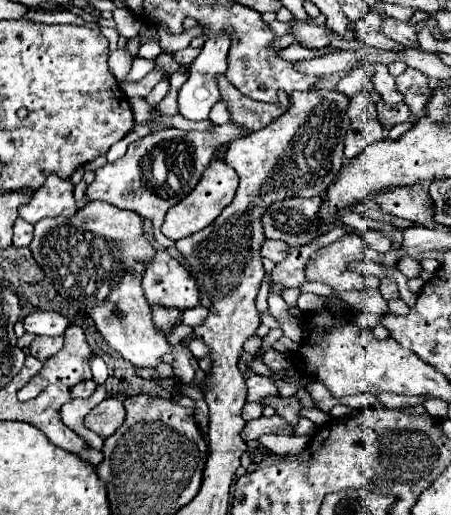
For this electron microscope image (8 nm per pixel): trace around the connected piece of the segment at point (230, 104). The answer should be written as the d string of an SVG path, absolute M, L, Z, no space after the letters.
M225 74L217 76L217 86L221 92L219 100L231 112L231 122L249 130L249 132L263 128L265 124L273 122L277 116L281 116L285 112L285 92L279 92L279 104L269 104L269 102L257 102L249 96L243 96L225 78Z

